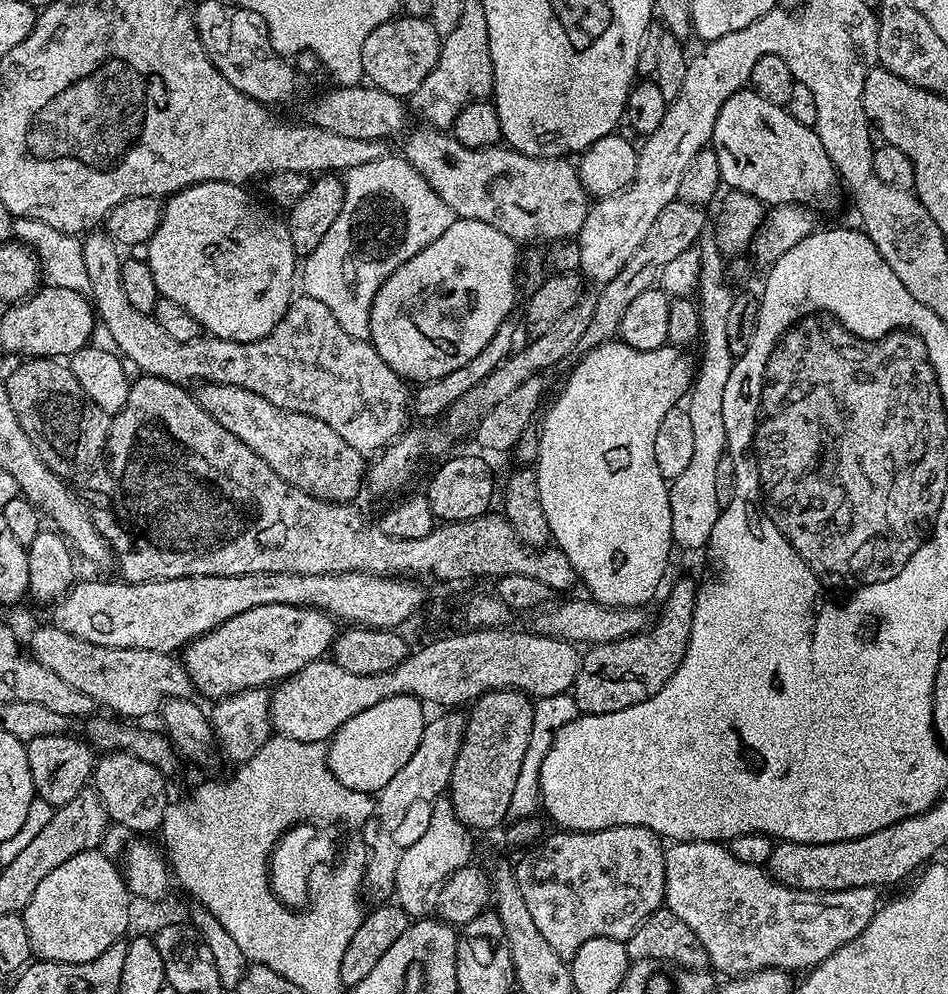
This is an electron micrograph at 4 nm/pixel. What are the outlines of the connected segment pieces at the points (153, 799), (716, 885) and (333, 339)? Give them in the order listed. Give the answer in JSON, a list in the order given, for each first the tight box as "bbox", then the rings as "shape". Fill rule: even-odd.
[{"bbox":[94,750,170,833],"shape":[[[123,750],[103,753],[94,764],[94,787],[106,806],[109,821],[132,832],[155,833],[164,825],[170,803],[168,784],[164,780],[167,780],[165,773],[150,766],[150,762]]]},{"bbox":[664,840,878,978],"shape":[[[682,840],[669,843],[664,853],[664,861],[666,862],[664,904],[671,912],[678,914],[678,918],[682,918],[682,922],[686,922],[686,926],[690,926],[690,930],[694,930],[694,934],[698,934],[698,942],[702,942],[702,946],[706,946],[709,965],[713,969],[716,967],[718,971],[725,972],[726,975],[724,976],[728,978],[748,976],[756,971],[764,971],[767,968],[785,970],[804,968],[803,970],[811,970],[826,958],[830,958],[830,954],[834,954],[842,946],[846,946],[846,942],[858,938],[858,934],[862,934],[862,930],[866,930],[866,926],[874,918],[878,907],[878,899],[876,900],[878,892],[875,888],[851,888],[850,890],[834,890],[833,892],[807,892],[802,889],[778,886],[776,880],[761,865],[738,862],[738,858],[734,858],[734,854],[730,854],[727,846],[714,840]]]},{"bbox":[82,230,409,458],"shape":[[[93,230],[83,237],[82,258],[86,261],[86,274],[90,278],[90,299],[99,323],[104,324],[114,337],[114,342],[118,342],[120,356],[130,358],[130,362],[137,364],[143,375],[157,376],[181,386],[191,385],[191,380],[196,380],[195,382],[229,384],[254,390],[254,394],[262,394],[262,398],[274,402],[274,406],[310,414],[326,422],[330,430],[342,434],[342,438],[346,438],[346,442],[366,458],[383,452],[398,437],[404,435],[409,427],[409,385],[397,372],[390,370],[386,362],[382,362],[382,358],[367,339],[359,340],[356,334],[342,330],[338,318],[334,318],[334,314],[330,314],[330,309],[324,303],[318,302],[318,298],[297,295],[286,310],[282,322],[278,322],[278,326],[274,326],[274,330],[270,330],[266,338],[258,338],[254,342],[234,342],[207,334],[201,334],[190,342],[178,342],[170,338],[170,334],[166,334],[166,330],[162,330],[162,326],[158,326],[158,322],[149,313],[139,312],[134,310],[134,306],[130,306],[122,290],[122,255],[120,256],[119,251],[121,249],[107,231]]]}]

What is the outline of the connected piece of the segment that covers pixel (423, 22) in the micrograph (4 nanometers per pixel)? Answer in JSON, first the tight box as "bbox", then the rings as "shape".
{"bbox":[362,14,441,98],"shape":[[[400,14],[382,22],[382,26],[375,28],[362,46],[364,75],[370,81],[371,87],[386,90],[386,94],[411,98],[418,86],[422,86],[426,74],[434,70],[440,57],[441,39],[434,30],[432,21],[427,18]]]}

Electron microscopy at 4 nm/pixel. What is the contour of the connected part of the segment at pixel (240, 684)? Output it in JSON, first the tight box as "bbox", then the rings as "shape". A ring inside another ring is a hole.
{"bbox":[182,604,337,702],"shape":[[[286,604],[254,606],[185,644],[182,663],[192,679],[193,689],[215,702],[242,690],[272,686],[288,679],[302,666],[321,659],[337,635],[337,621],[318,608]]]}

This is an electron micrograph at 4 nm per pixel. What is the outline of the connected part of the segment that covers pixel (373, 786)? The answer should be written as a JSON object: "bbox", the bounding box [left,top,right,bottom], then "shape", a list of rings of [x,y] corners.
{"bbox":[327,696,406,794],"shape":[[[402,696],[386,698],[382,702],[377,702],[376,705],[370,706],[370,710],[362,710],[362,714],[354,714],[354,718],[350,718],[350,722],[343,724],[333,734],[331,740],[327,741],[328,769],[332,771],[334,778],[338,778],[338,782],[342,782],[342,786],[346,786],[350,790],[376,794],[386,786],[386,782],[390,782],[390,778],[394,778],[394,774],[398,774],[398,770],[402,770],[406,759],[404,704],[406,704],[406,700]]]}

